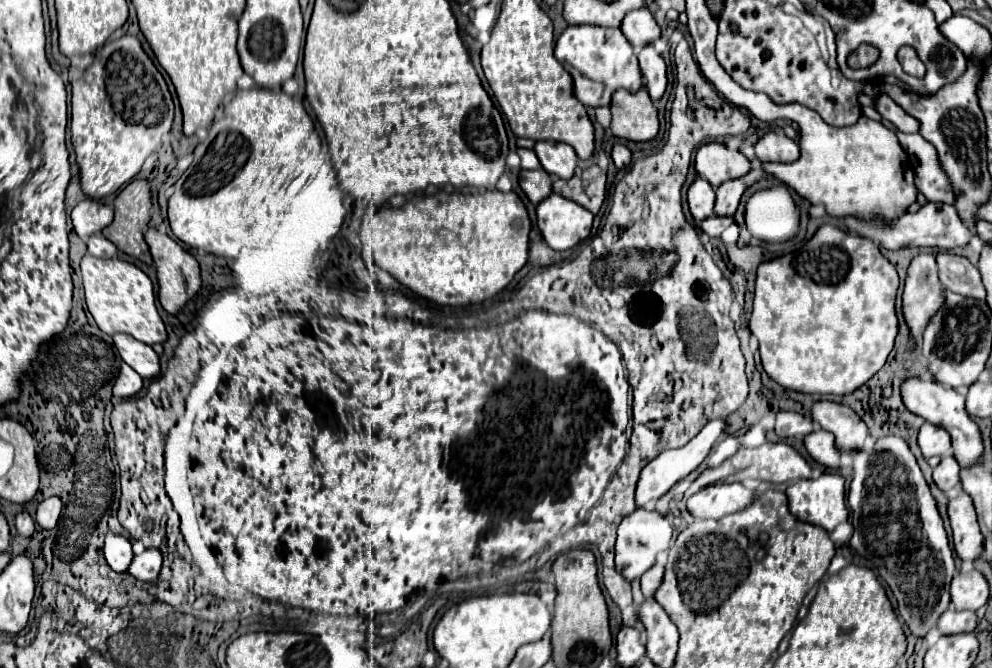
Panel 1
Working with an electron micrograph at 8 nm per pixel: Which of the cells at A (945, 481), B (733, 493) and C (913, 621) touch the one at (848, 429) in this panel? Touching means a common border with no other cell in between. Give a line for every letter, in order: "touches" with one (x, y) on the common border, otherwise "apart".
A: apart
B: apart
C: touches (858, 450)

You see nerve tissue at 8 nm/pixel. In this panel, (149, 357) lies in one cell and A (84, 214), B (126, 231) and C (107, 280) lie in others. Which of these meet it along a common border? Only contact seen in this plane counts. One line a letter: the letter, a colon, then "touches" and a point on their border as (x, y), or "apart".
A: apart
B: apart
C: touches (133, 337)

